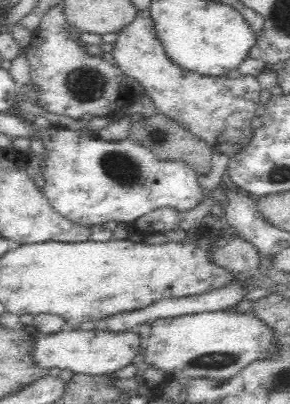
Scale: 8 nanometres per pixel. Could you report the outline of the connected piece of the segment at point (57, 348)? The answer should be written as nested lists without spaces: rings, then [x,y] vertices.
[[[76,327],[67,328],[59,333],[41,335],[35,347],[35,360],[49,369],[59,367],[70,369],[74,373],[91,375],[115,374],[115,371],[135,363],[141,355],[145,355],[146,344],[137,331],[109,331],[97,328],[81,331]]]

